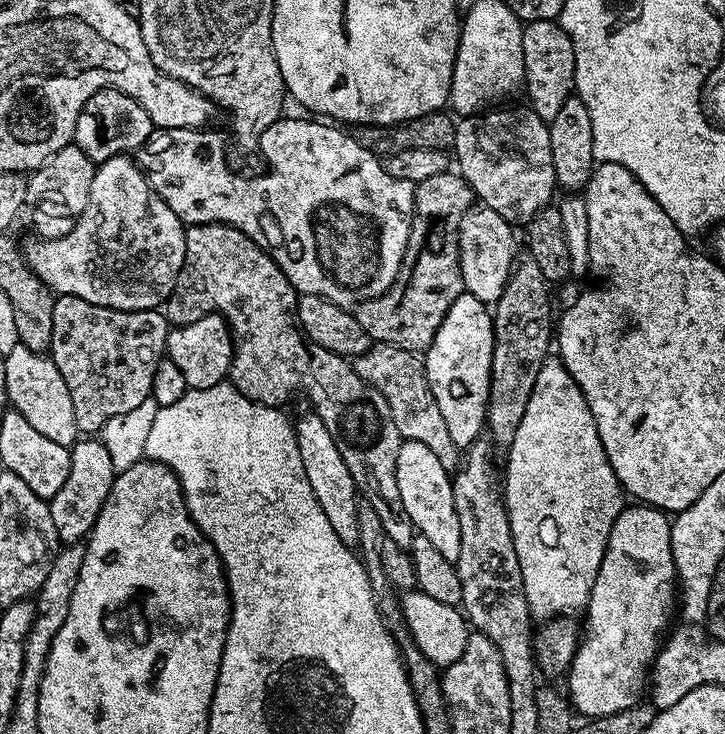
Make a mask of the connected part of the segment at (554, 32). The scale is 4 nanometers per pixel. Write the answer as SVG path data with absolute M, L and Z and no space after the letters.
M530 20L523 25L522 58L524 59L524 88L528 92L527 103L538 118L549 122L558 114L562 102L573 95L576 83L576 63L574 62L574 46L566 34L566 30L556 20Z

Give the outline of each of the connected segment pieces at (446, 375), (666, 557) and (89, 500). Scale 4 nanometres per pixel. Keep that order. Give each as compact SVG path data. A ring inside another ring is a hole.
M461 292L458 298L454 298L454 306L450 306L448 311L448 319L446 321L446 336L443 331L434 334L434 343L423 353L424 372L428 375L428 385L434 394L434 402L438 402L438 410L442 414L442 418L446 422L450 433L450 442L454 442L454 446L461 450L469 448L475 440L481 439L482 433L486 428L488 418L488 391L490 390L490 378L492 377L492 351L494 350L494 330L492 329L492 312L489 305L483 304L478 298L471 296L469 292Z
M636 502L625 506L610 530L606 554L602 554L602 562L596 569L594 586L588 593L588 617L582 620L582 639L566 672L566 695L581 717L609 716L641 703L643 696L640 695L643 692L645 695L646 692L646 673L660 651L662 637L674 616L675 580L676 567L672 557L672 526L669 517L659 508L647 504Z
M80 438L72 445L70 475L58 494L48 501L50 518L54 518L54 530L61 545L81 543L91 533L94 522L106 502L116 480L114 462L110 462L110 453L98 438Z

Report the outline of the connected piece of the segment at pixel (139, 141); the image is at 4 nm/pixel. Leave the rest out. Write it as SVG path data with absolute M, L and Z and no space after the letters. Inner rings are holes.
M103 88L95 92L82 106L76 123L74 143L86 153L93 162L109 160L115 156L132 154L148 141L148 135L154 130L150 114L134 102L125 92L116 88Z

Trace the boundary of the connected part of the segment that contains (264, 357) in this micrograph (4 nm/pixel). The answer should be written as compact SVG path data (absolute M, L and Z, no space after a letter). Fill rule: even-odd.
M193 224L185 231L184 237L186 254L182 270L178 274L172 295L162 308L169 325L198 322L198 318L207 313L219 312L232 331L232 365L228 371L231 384L246 398L271 408L283 405L284 392L301 388L312 403L309 404L311 411L316 412L322 422L326 422L330 438L338 442L338 450L346 466L350 466L350 474L354 474L354 482L361 497L370 502L382 522L384 535L394 538L398 546L411 549L414 529L410 514L406 514L406 506L402 506L402 494L398 494L396 473L402 437L398 426L394 426L394 418L386 398L382 398L382 394L374 390L374 386L358 378L355 367L345 357L330 350L322 350L322 346L312 344L300 331L294 315L298 293L286 274L282 274L272 257L256 241L229 224Z

